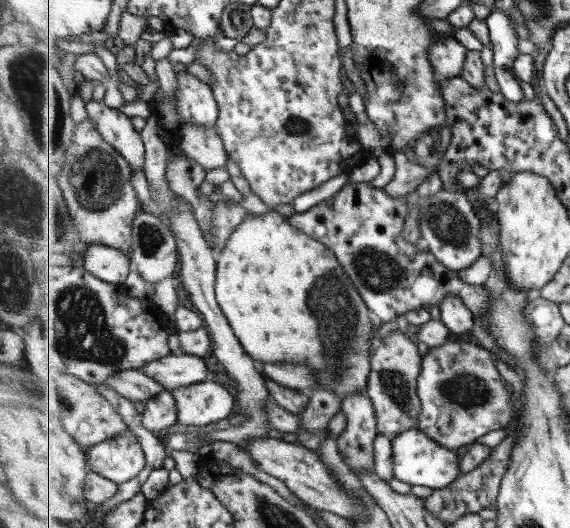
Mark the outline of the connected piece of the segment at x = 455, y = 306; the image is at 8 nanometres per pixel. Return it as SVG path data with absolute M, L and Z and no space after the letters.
M448 293L439 306L443 323L451 330L452 335L466 338L475 327L475 316L470 307L460 298Z

